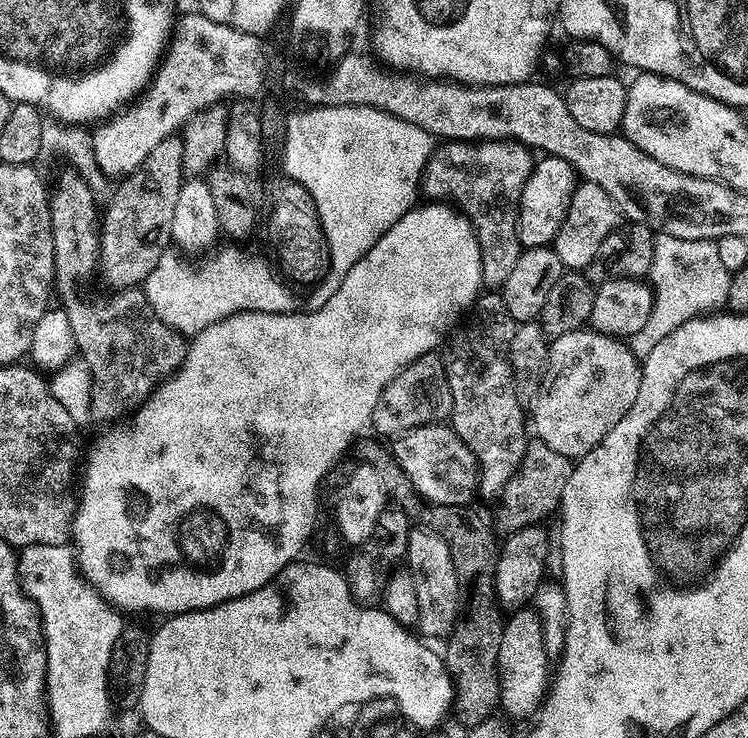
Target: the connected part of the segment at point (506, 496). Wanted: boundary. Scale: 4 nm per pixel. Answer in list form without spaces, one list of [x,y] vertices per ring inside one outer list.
[[[529,439],[528,453],[524,455],[520,469],[512,475],[502,493],[504,505],[501,506],[500,512],[504,515],[504,524],[508,530],[547,521],[547,516],[551,512],[553,515],[560,507],[560,499],[566,490],[566,482],[570,482],[573,467],[573,461],[569,457],[550,450],[550,446],[538,439]]]

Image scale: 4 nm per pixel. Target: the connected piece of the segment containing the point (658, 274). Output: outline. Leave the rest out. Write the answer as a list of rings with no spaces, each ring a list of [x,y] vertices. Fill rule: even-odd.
[[[662,232],[654,239],[654,262],[647,279],[654,291],[654,306],[646,326],[642,326],[638,334],[630,337],[630,347],[640,358],[648,356],[650,350],[654,350],[654,346],[658,346],[662,338],[674,334],[678,326],[715,309],[712,308],[715,304],[727,305],[732,273],[718,259],[718,246],[715,242],[674,238]]]

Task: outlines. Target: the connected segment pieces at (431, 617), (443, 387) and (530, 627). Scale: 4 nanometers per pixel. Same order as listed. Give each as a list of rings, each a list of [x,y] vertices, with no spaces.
[[[414,526],[408,535],[407,564],[417,590],[419,635],[429,641],[443,641],[452,633],[454,622],[460,617],[460,583],[450,546],[434,530]]]
[[[427,352],[422,358],[410,362],[410,366],[402,369],[386,386],[386,390],[382,390],[382,398],[378,398],[371,423],[378,435],[395,438],[418,426],[439,424],[451,417],[452,395],[444,361],[443,355]]]
[[[521,606],[511,613],[504,621],[502,630],[502,646],[498,648],[498,662],[500,667],[500,703],[501,709],[505,708],[514,716],[535,717],[540,712],[546,700],[546,693],[550,688],[548,682],[548,660],[550,654],[546,650],[544,641],[544,626],[535,607]]]

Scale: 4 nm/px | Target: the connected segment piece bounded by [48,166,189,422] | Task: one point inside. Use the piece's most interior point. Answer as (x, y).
(129, 352)

